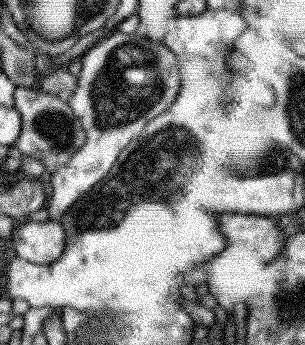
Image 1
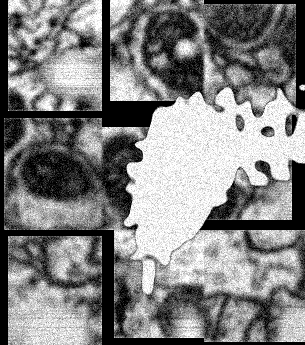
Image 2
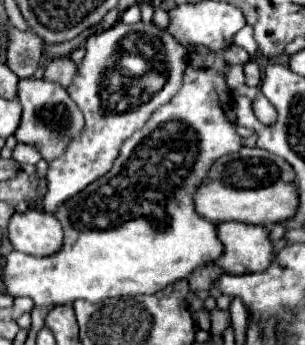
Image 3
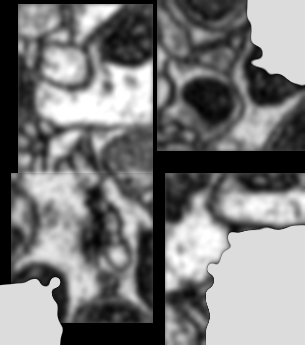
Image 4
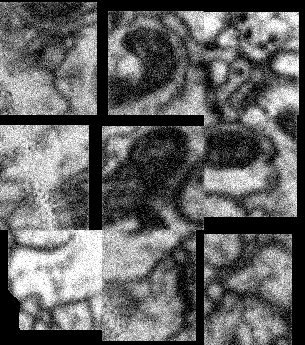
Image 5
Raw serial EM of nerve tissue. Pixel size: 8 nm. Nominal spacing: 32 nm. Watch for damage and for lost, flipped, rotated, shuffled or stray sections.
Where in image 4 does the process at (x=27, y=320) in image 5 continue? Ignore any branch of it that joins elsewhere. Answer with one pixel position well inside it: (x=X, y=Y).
(x=22, y=160)

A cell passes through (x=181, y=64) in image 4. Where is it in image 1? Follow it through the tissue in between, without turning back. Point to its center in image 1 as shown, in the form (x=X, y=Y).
(x=53, y=131)

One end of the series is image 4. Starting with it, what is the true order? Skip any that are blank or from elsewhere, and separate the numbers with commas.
4, 1, 3, 2, 5

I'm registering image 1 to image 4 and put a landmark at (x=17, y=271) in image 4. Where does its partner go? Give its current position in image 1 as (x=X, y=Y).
(x=151, y=130)

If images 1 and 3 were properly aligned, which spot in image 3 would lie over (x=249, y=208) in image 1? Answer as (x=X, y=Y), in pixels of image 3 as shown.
(x=248, y=218)

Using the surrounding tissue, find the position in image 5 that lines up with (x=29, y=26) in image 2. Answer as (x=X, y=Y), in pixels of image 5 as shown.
(x=267, y=16)

